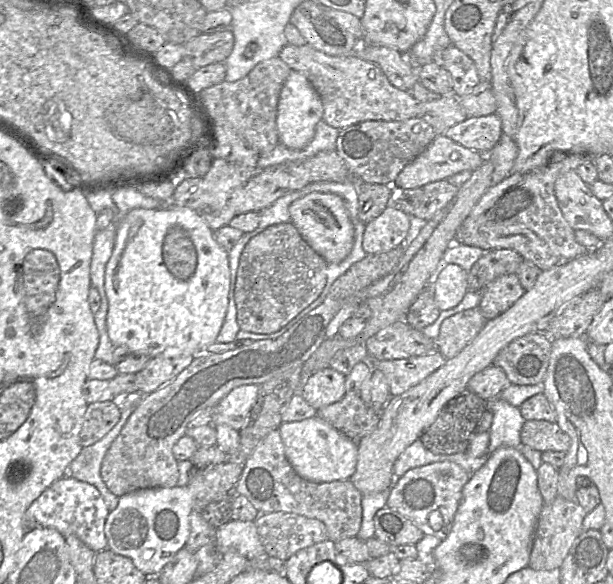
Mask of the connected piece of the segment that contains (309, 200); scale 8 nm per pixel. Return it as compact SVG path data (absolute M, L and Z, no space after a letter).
M313 191L307 193L289 206L292 223L305 241L328 264L340 263L347 258L354 245L354 226L349 217L344 200L331 192Z

